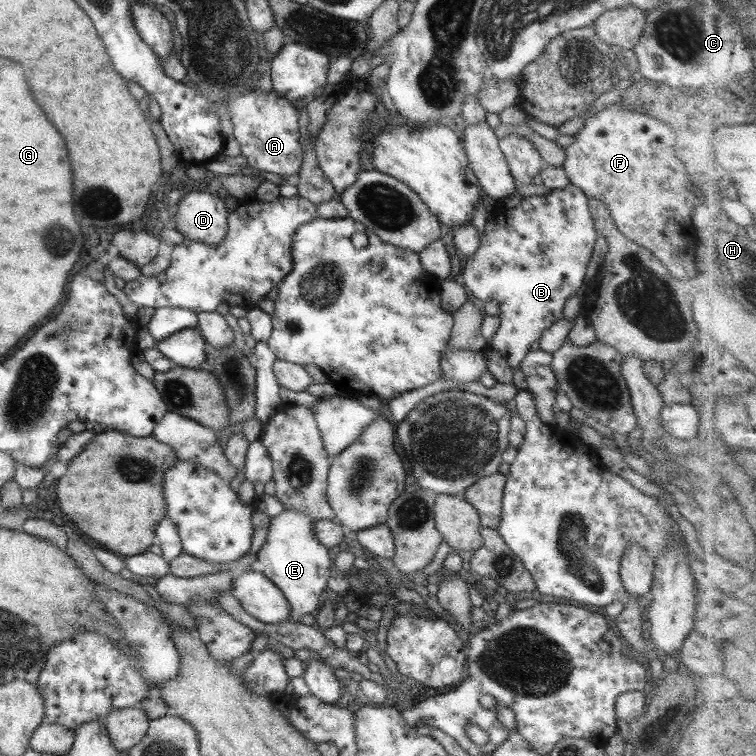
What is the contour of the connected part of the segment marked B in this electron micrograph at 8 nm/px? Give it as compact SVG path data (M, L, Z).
M568 183L564 188L551 189L544 195L524 197L517 207L497 204L493 208L492 218L485 224L476 252L463 260L459 280L470 297L475 296L484 303L492 300L498 302L500 326L488 342L488 349L498 350L512 369L520 366L530 351L530 344L539 342L544 329L563 318L566 300L581 293L598 237L588 201L589 198L580 188Z

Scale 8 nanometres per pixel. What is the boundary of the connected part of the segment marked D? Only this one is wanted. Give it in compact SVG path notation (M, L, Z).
M202 188L181 197L173 226L187 240L220 245L227 234L228 215L224 199Z

